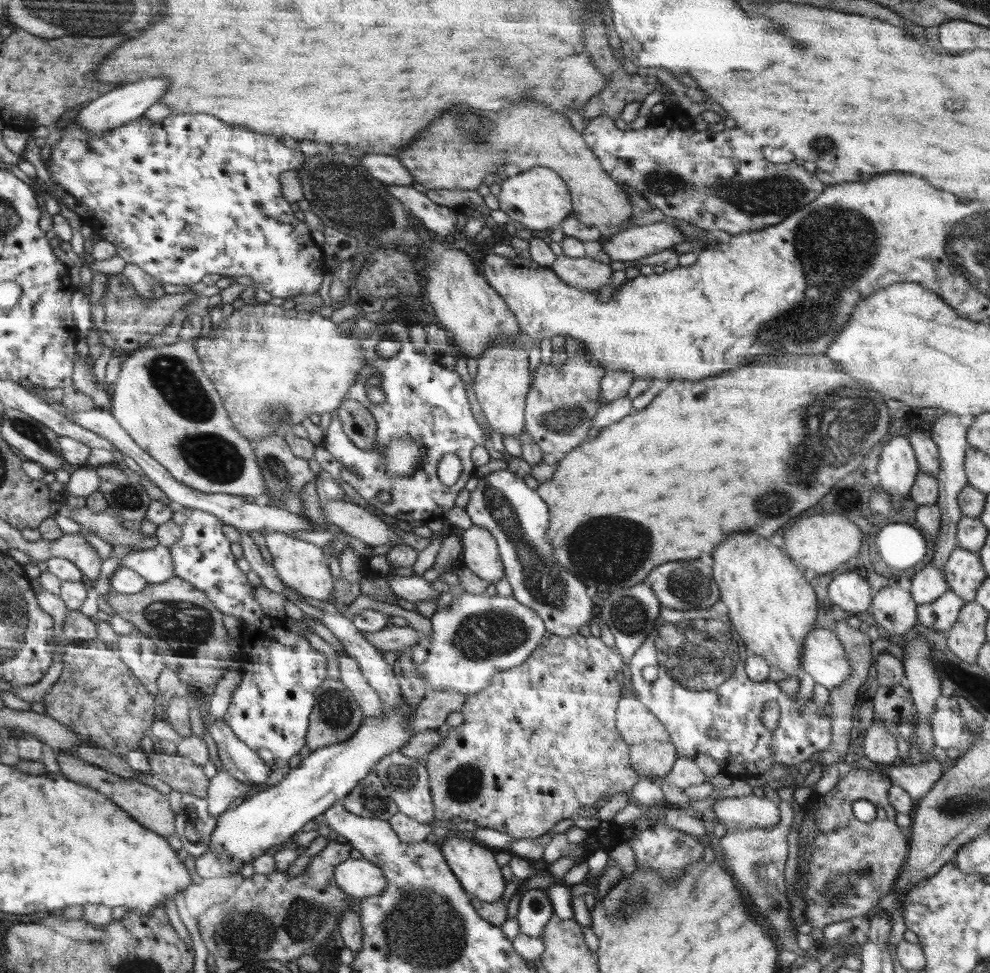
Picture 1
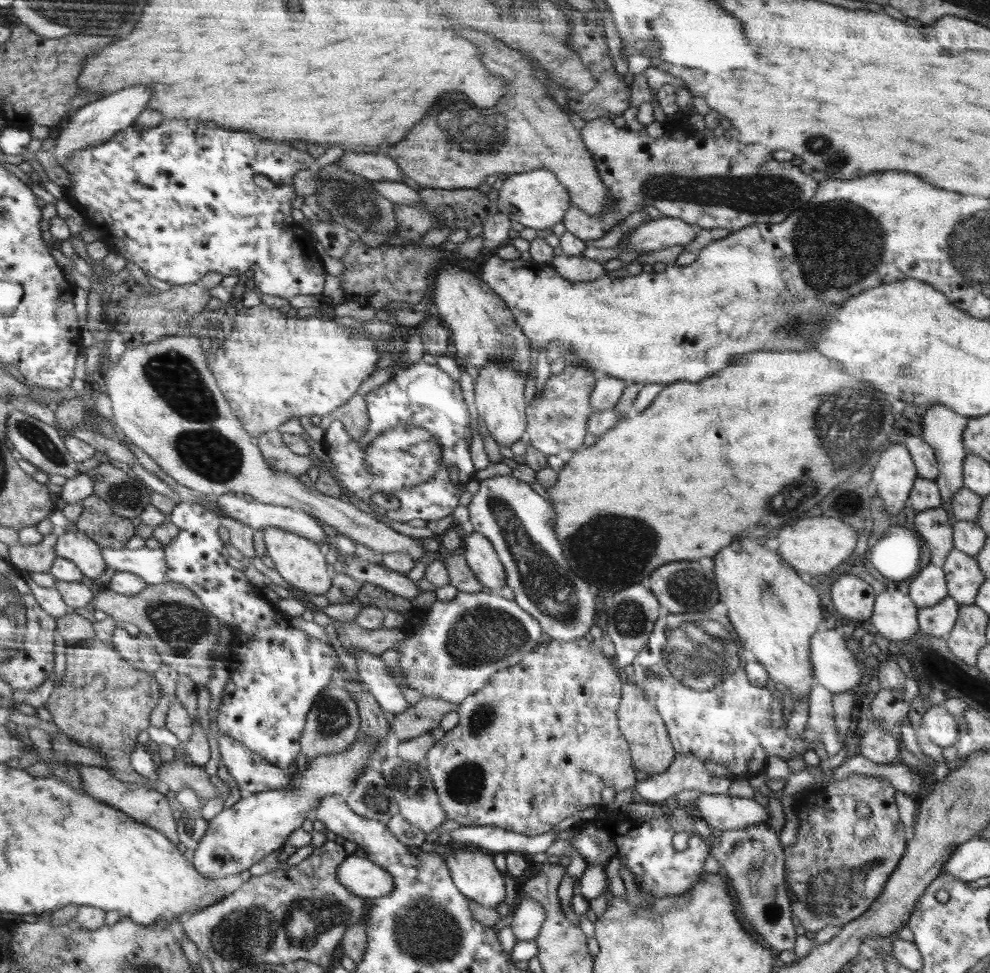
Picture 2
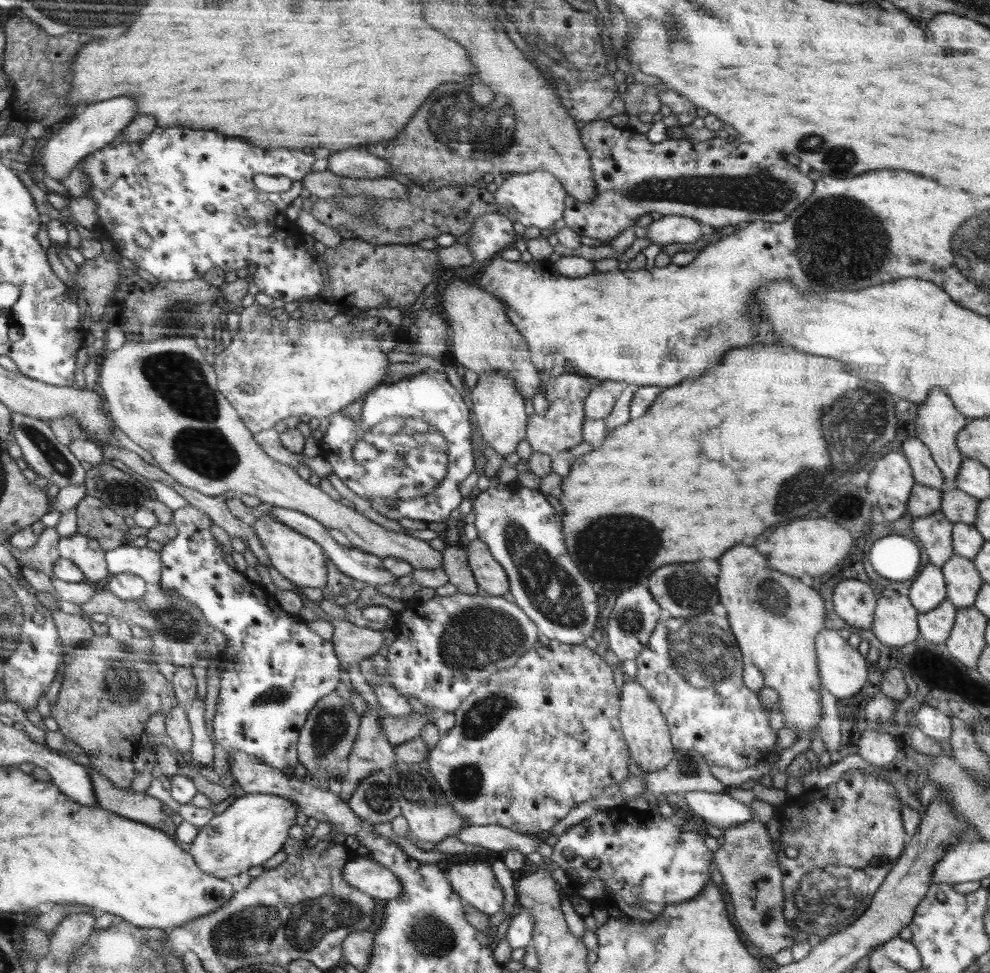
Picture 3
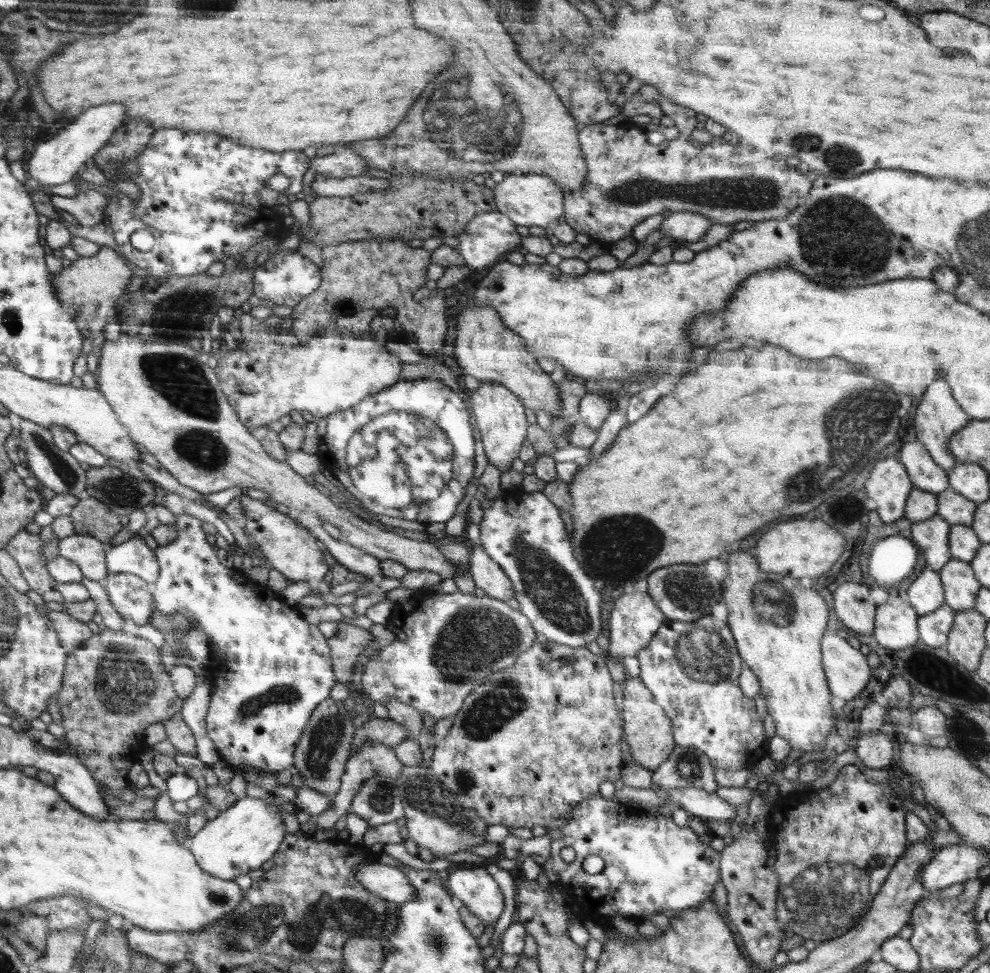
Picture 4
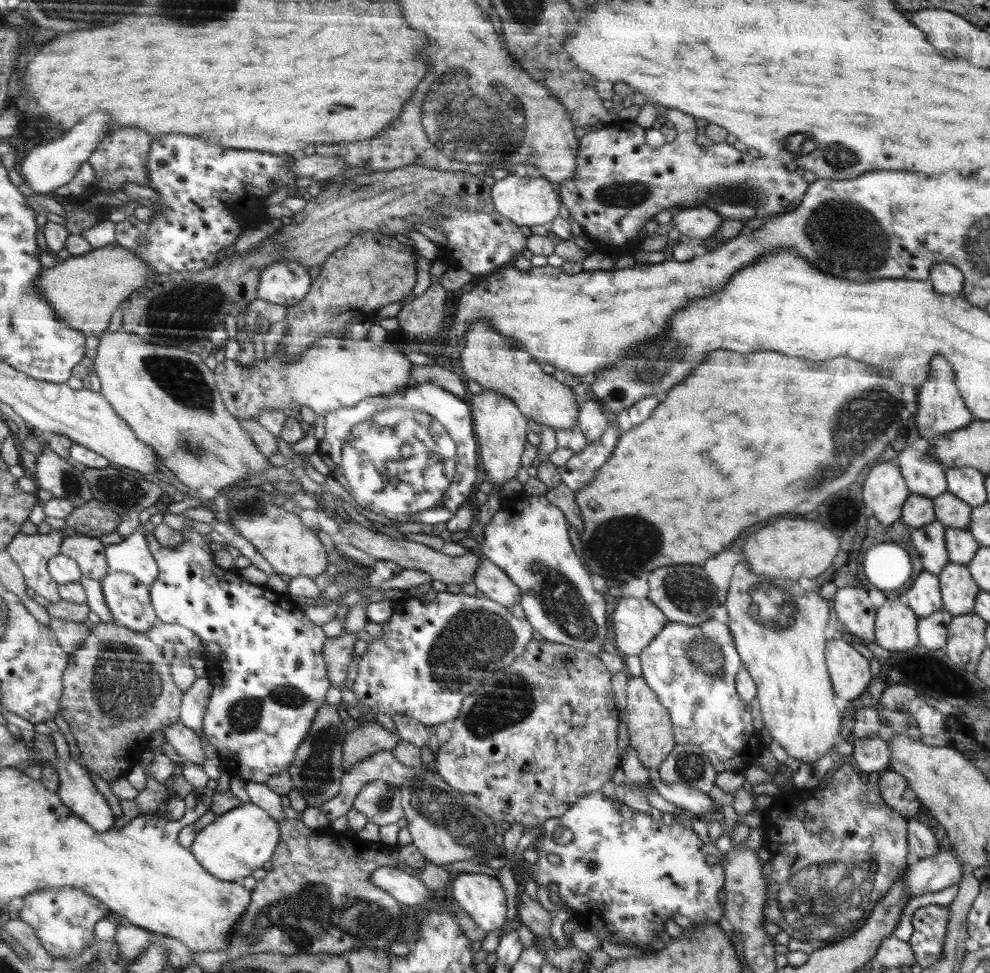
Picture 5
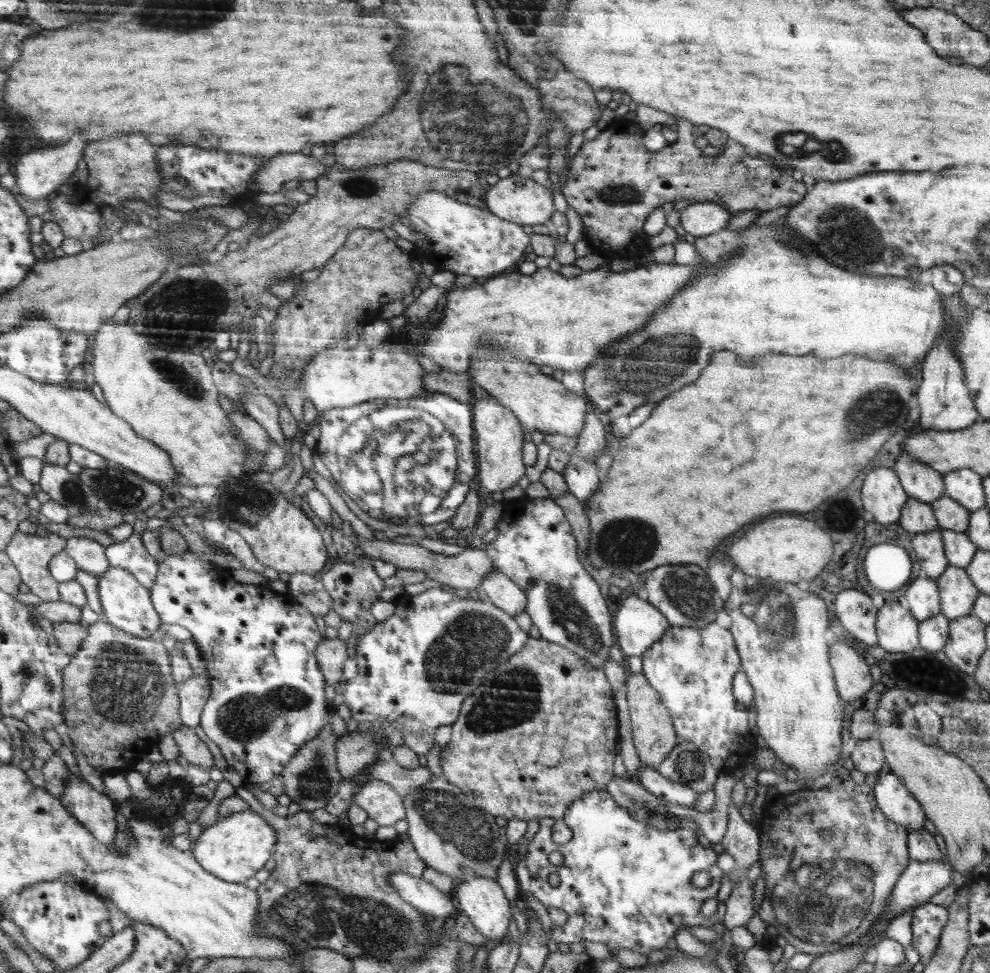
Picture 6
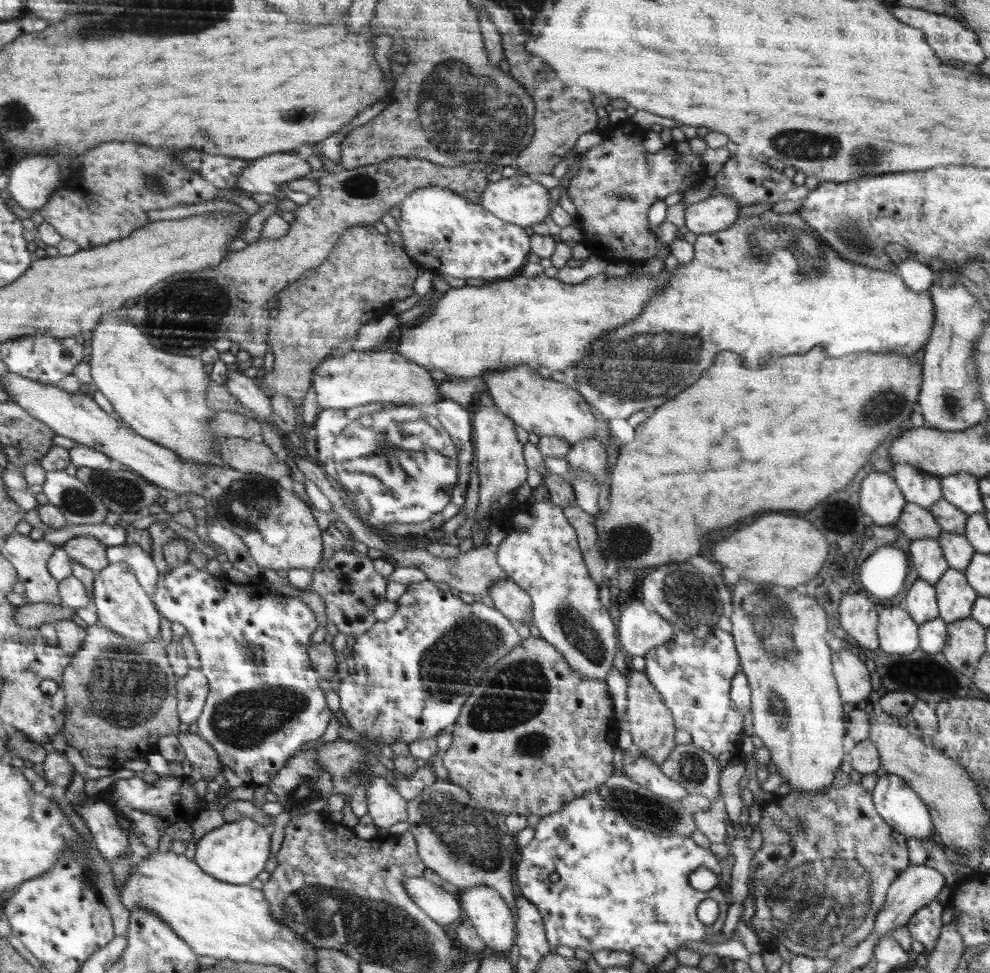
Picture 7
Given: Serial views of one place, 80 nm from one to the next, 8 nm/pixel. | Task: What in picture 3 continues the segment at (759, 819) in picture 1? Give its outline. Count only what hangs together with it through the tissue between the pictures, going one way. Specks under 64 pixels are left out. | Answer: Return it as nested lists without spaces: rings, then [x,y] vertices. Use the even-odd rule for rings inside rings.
[[[692,790],[680,794],[688,802],[689,810],[699,814],[707,823],[727,829],[752,821],[750,804],[732,798],[728,793],[710,793]]]

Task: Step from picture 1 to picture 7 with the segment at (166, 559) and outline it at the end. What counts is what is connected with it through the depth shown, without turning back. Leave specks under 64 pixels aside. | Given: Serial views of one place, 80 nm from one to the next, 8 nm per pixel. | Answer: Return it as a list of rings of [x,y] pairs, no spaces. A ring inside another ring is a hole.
[[[118,545],[108,547],[109,562],[125,562],[137,575],[141,587],[152,594],[156,588],[160,572],[154,565],[152,556],[138,545]]]

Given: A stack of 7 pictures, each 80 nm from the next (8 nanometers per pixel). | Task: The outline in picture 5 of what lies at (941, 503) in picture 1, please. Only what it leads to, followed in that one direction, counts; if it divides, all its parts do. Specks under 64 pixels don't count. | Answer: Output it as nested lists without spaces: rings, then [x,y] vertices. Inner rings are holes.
[[[935,354],[931,359],[928,379],[917,394],[916,428],[922,441],[932,443],[934,436],[957,431],[974,421],[972,413],[968,411],[968,407],[958,393],[958,387],[954,385],[954,371],[951,364],[941,354]]]

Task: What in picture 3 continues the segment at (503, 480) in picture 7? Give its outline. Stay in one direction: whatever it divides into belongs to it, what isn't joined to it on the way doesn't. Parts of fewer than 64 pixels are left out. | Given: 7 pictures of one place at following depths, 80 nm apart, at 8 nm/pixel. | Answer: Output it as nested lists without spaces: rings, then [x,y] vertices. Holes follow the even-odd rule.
[[[482,373],[478,384],[471,390],[475,419],[483,443],[493,448],[503,459],[507,458],[509,454],[516,452],[519,444],[525,440],[528,416],[524,412],[521,392],[518,392],[512,380],[508,380],[506,376],[498,376],[498,373]]]

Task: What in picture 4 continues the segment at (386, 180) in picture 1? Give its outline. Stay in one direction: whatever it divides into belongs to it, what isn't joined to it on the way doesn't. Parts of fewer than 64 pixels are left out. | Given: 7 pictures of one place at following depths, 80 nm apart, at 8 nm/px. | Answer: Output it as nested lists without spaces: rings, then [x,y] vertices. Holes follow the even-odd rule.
[[[339,147],[337,152],[324,157],[311,158],[309,168],[313,168],[317,176],[328,178],[347,178],[365,175],[369,164],[359,154],[345,147]]]

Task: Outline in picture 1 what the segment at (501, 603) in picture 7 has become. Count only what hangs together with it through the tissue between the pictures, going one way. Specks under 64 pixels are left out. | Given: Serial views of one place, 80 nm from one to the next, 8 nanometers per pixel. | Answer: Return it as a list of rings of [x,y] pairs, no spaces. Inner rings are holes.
[[[470,526],[462,532],[461,543],[461,561],[476,576],[495,584],[505,575],[497,540],[486,528]]]

